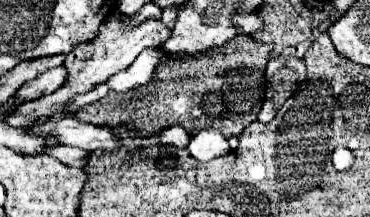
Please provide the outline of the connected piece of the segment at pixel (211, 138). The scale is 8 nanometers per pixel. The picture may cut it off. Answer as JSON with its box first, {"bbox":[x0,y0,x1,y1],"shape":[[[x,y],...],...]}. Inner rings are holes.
{"bbox":[188,130,230,162],"shape":[[[202,130],[190,138],[188,152],[200,162],[210,162],[218,156],[226,156],[230,152],[230,146],[218,130]]]}

